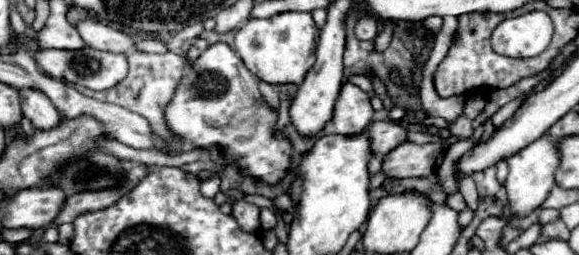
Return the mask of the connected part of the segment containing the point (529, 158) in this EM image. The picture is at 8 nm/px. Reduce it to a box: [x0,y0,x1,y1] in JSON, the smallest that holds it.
[506,133,560,217]

